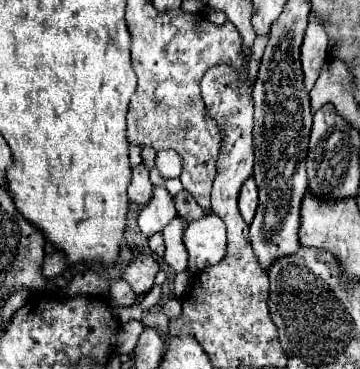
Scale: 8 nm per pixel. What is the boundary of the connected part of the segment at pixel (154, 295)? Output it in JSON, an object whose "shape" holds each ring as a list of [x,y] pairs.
{"shape":[[[152,286],[152,290],[142,298],[140,306],[142,308],[154,308],[160,302],[160,296],[162,296],[162,288],[160,286]]]}

